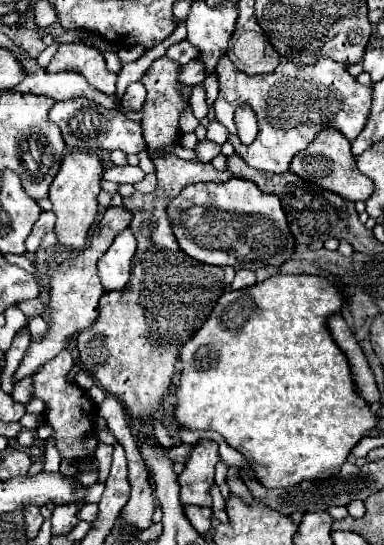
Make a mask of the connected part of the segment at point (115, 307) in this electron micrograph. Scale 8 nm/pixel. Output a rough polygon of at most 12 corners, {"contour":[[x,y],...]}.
{"contour":[[154,158],[156,190],[122,202],[130,280],[76,338],[82,370],[148,420],[180,344],[226,288],[180,254],[166,206],[228,180]]}

